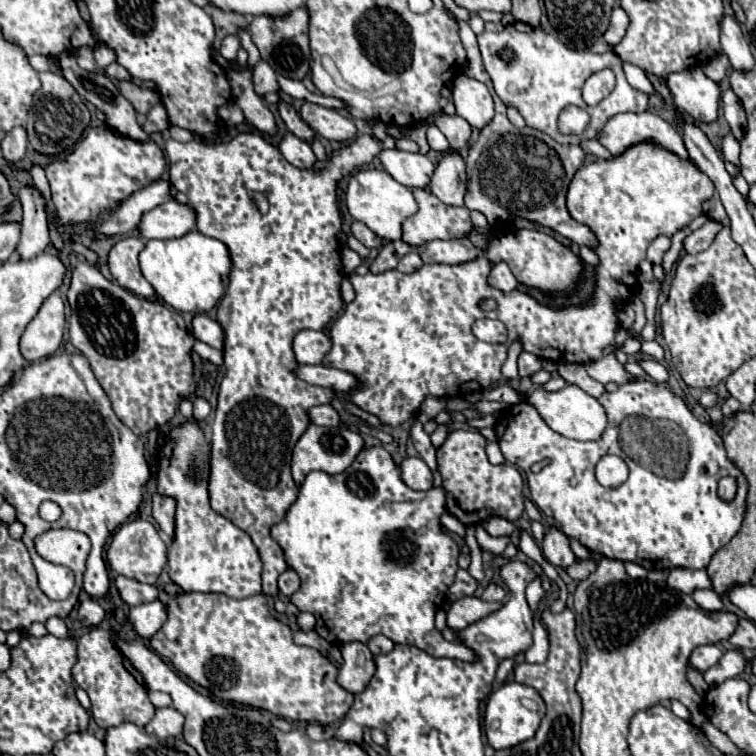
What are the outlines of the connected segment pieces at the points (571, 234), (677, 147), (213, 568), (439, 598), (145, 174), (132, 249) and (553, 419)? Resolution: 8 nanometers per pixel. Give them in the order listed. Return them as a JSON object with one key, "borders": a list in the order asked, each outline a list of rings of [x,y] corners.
{"borders":[[[[459,21],[459,39],[463,41],[463,47],[467,51],[467,65],[465,75],[471,79],[477,79],[485,83],[495,99],[495,117],[493,121],[481,129],[479,139],[469,147],[469,155],[465,159],[467,163],[467,193],[465,193],[465,207],[469,211],[479,211],[487,217],[489,225],[495,225],[495,221],[507,221],[509,215],[523,217],[527,221],[539,223],[543,227],[549,227],[557,231],[559,235],[571,239],[577,245],[595,245],[595,235],[589,227],[577,223],[571,219],[567,207],[565,207],[565,193],[567,187],[575,175],[575,171],[585,161],[585,151],[581,147],[573,145],[559,145],[549,135],[523,127],[515,129],[507,119],[507,107],[505,103],[495,95],[493,83],[483,69],[483,61],[477,49],[477,39],[467,21]]],[[[649,111],[621,113],[611,117],[607,125],[599,131],[597,141],[605,145],[613,155],[625,153],[631,145],[651,141],[661,149],[671,149],[675,155],[689,159],[689,153],[683,145],[683,137],[679,137],[679,131]]],[[[185,421],[183,425],[171,429],[167,433],[167,441],[159,451],[157,457],[157,493],[169,495],[177,503],[175,513],[175,541],[169,547],[169,575],[171,581],[183,587],[183,591],[203,591],[203,593],[223,593],[235,599],[245,599],[251,595],[261,593],[261,559],[259,551],[253,545],[251,537],[235,527],[229,519],[217,515],[209,505],[207,493],[207,479],[209,479],[209,441],[197,421]]],[[[371,447],[371,449],[363,449],[357,459],[353,461],[351,467],[347,467],[343,473],[339,475],[327,475],[323,471],[311,471],[303,485],[299,487],[299,497],[297,501],[291,505],[291,509],[287,511],[285,519],[281,523],[277,523],[273,529],[271,529],[271,537],[281,545],[283,553],[285,553],[285,559],[287,559],[287,565],[291,569],[295,569],[301,577],[301,589],[291,597],[291,601],[299,607],[299,611],[309,611],[313,613],[315,617],[319,617],[317,625],[315,625],[315,631],[327,639],[329,643],[333,645],[343,645],[343,643],[349,643],[349,641],[361,641],[361,643],[367,643],[373,635],[381,633],[385,637],[389,637],[391,641],[395,643],[403,643],[403,645],[413,645],[413,647],[419,647],[423,651],[427,651],[429,655],[433,657],[451,657],[451,659],[461,659],[461,661],[475,661],[475,655],[473,651],[467,648],[465,645],[459,645],[459,643],[449,643],[441,637],[441,633],[437,631],[435,627],[435,611],[441,607],[443,599],[447,597],[447,591],[449,587],[453,585],[455,581],[455,573],[459,569],[457,565],[457,557],[459,557],[459,549],[455,545],[455,541],[449,537],[449,535],[443,535],[441,533],[441,525],[439,525],[439,517],[445,513],[445,491],[443,487],[437,487],[437,489],[431,489],[431,491],[413,491],[409,489],[401,477],[399,477],[399,469],[397,465],[393,463],[391,455],[383,449],[383,447]]],[[[103,127],[91,129],[75,147],[75,151],[63,159],[53,159],[45,169],[51,183],[53,203],[57,207],[59,231],[69,229],[69,223],[75,225],[75,231],[85,231],[103,209],[117,205],[143,185],[153,183],[163,171],[165,155],[153,141],[133,141]]],[[[137,237],[119,239],[109,251],[109,269],[121,287],[129,289],[131,293],[135,293],[139,297],[149,299],[155,295],[155,291],[141,275],[139,259],[137,259],[137,255],[141,253],[143,247],[145,247],[143,241]]],[[[567,385],[555,393],[547,393],[545,389],[539,387],[537,391],[533,391],[531,397],[527,397],[527,401],[541,413],[541,417],[553,431],[557,431],[569,439],[597,441],[607,427],[607,415],[605,415],[603,405],[595,397],[591,397],[583,389],[579,389],[577,385]]]]}

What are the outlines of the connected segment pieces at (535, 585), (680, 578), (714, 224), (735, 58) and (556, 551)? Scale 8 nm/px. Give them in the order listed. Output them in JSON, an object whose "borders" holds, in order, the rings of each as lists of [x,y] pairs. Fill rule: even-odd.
{"borders":[[[[537,577],[535,581],[531,581],[531,585],[527,585],[527,601],[529,601],[529,605],[531,605],[533,611],[537,611],[543,593],[545,593],[545,591],[543,591],[543,587],[541,587],[541,579],[539,579],[539,577]]],[[[673,569],[667,577],[667,585],[681,593],[693,593],[695,589],[711,589],[711,581],[709,581],[705,569],[701,569],[701,571]]],[[[707,221],[701,229],[693,231],[687,239],[685,239],[685,251],[687,253],[699,253],[699,251],[705,251],[711,241],[715,239],[715,235],[719,233],[719,229],[723,229],[723,225],[719,221]]],[[[721,17],[721,47],[735,71],[747,73],[747,69],[753,69],[755,59],[751,55],[749,43],[745,41],[739,23],[733,17]]],[[[547,527],[547,535],[543,541],[543,555],[551,565],[557,565],[563,569],[575,563],[575,553],[569,547],[567,535],[563,535],[555,527]]]]}

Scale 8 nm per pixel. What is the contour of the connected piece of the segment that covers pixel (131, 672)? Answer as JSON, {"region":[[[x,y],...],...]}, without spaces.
{"region":[[[97,627],[81,635],[77,645],[77,655],[79,659],[73,667],[73,679],[81,689],[87,691],[93,703],[91,715],[101,729],[117,727],[121,721],[145,727],[151,721],[151,717],[155,715],[155,705],[147,697],[145,681],[141,673],[131,665],[131,661],[127,661],[127,657],[115,647],[109,631]]]}

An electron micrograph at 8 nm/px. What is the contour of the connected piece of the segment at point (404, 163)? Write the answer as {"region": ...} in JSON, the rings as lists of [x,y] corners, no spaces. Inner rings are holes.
{"region":[[[387,149],[379,155],[385,171],[409,189],[427,189],[435,171],[435,165],[427,155],[405,153],[397,149]]]}

